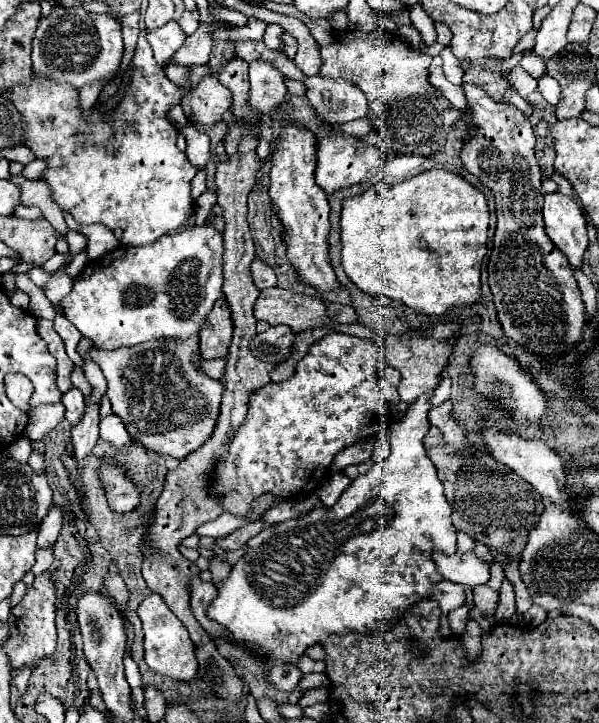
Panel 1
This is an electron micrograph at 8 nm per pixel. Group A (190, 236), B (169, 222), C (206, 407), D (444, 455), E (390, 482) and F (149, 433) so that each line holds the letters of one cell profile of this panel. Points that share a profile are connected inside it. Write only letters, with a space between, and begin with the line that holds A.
A
B
C F
D
E

